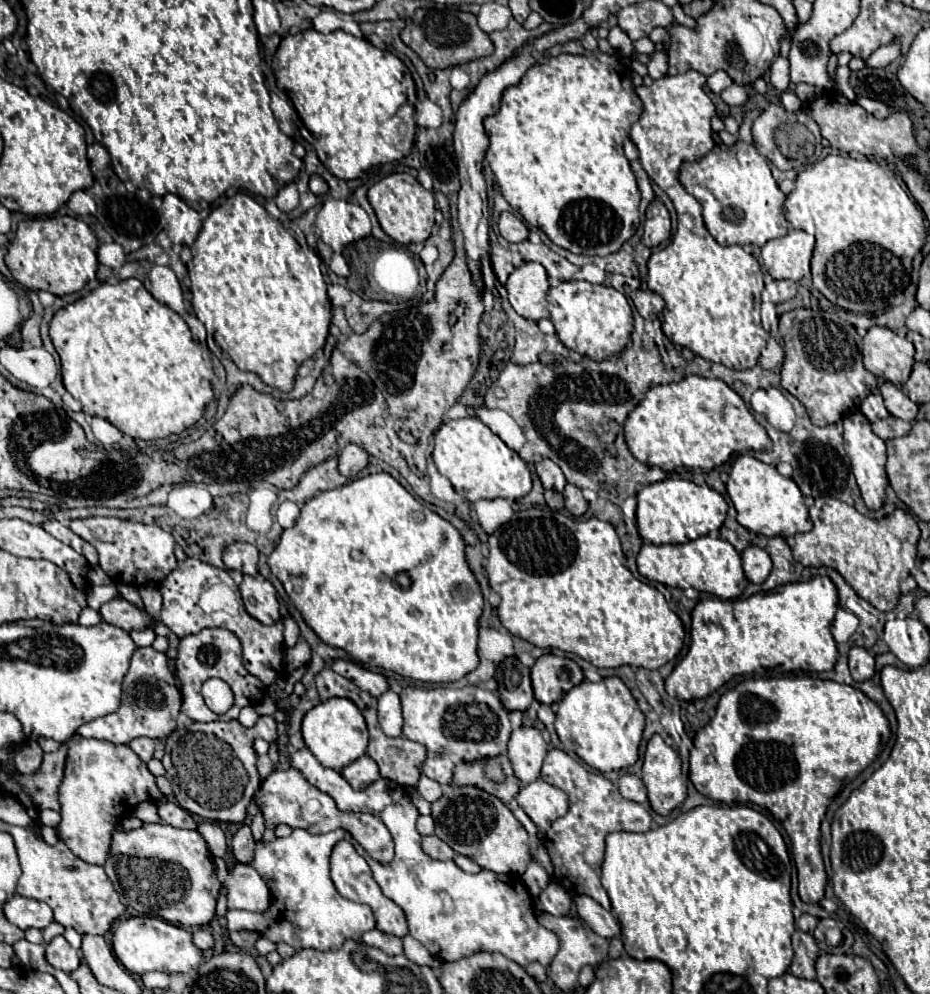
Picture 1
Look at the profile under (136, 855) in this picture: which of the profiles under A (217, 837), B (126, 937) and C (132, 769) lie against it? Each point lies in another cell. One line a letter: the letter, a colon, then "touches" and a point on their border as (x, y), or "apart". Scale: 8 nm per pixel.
A: touches (205, 842)
B: touches (166, 920)
C: touches (110, 845)

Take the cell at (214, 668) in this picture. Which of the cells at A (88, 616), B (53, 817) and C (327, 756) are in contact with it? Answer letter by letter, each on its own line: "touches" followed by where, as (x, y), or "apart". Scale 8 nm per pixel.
A: apart
B: apart
C: apart

